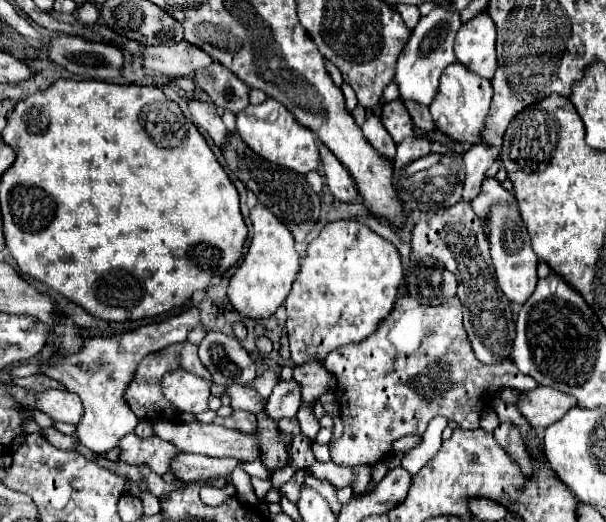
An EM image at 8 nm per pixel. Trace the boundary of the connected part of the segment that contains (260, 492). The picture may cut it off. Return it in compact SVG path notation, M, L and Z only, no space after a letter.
M251 477L251 483L258 499L265 498L267 492L272 487L272 482L270 480L263 480L257 477Z

